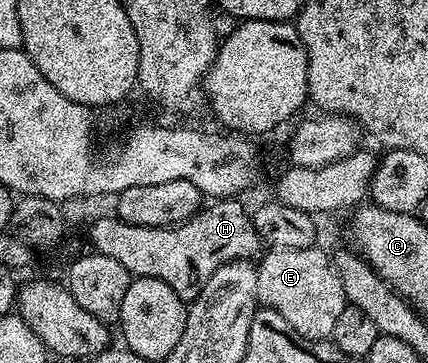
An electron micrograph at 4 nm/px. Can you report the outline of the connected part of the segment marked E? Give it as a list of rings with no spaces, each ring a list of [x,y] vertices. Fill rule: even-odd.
[[[317,245],[308,248],[267,249],[261,255],[262,263],[257,263],[258,279],[256,292],[258,302],[265,309],[280,312],[296,332],[305,338],[330,338],[332,328],[336,328],[336,319],[348,305],[344,296],[344,284],[340,284],[340,276],[334,267],[333,257],[318,250]]]

